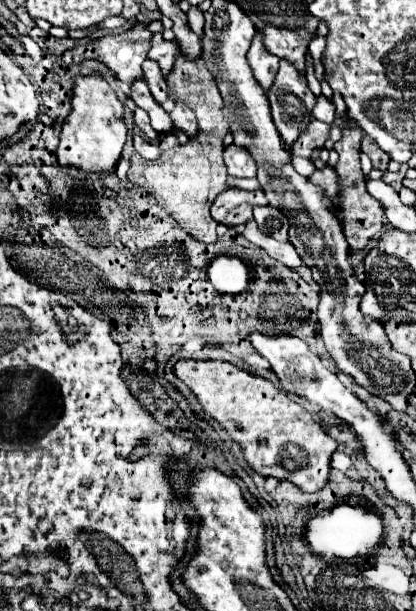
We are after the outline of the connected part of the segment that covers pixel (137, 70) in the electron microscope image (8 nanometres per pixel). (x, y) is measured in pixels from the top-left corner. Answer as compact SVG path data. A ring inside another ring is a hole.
M139 23L135 29L125 31L121 35L105 35L101 39L91 39L85 45L79 45L75 49L65 51L63 61L65 65L77 65L83 59L99 59L103 61L121 81L131 83L131 81L141 81L143 79L143 71L141 71L141 63L147 57L147 49L151 45L151 31L147 31L147 23Z

